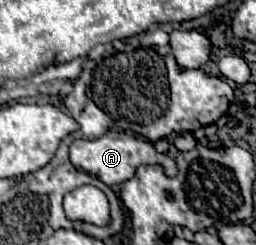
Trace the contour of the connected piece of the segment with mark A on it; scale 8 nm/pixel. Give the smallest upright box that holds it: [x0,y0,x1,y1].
[70,131,168,185]

